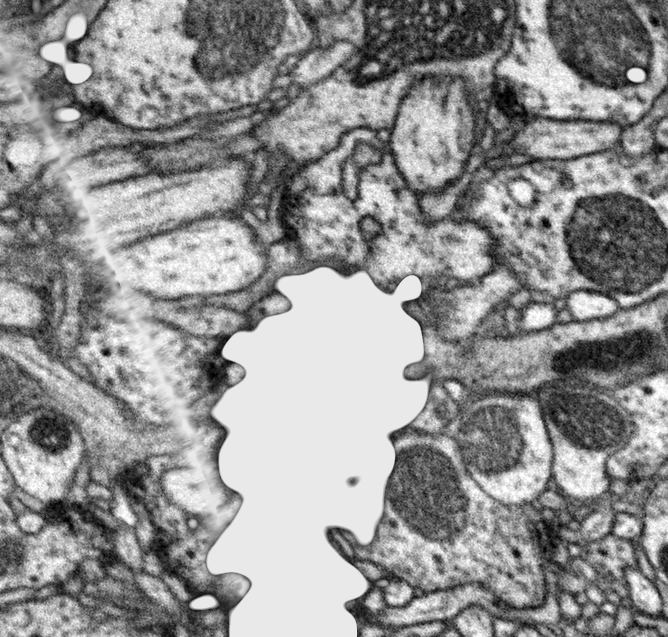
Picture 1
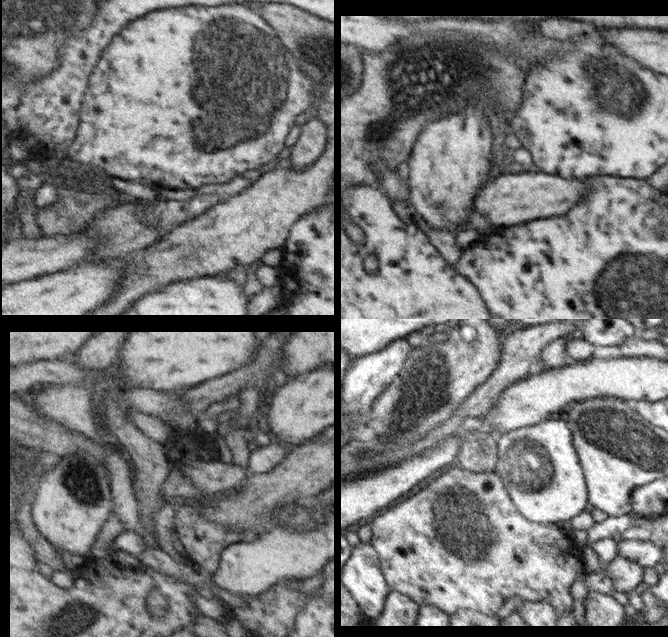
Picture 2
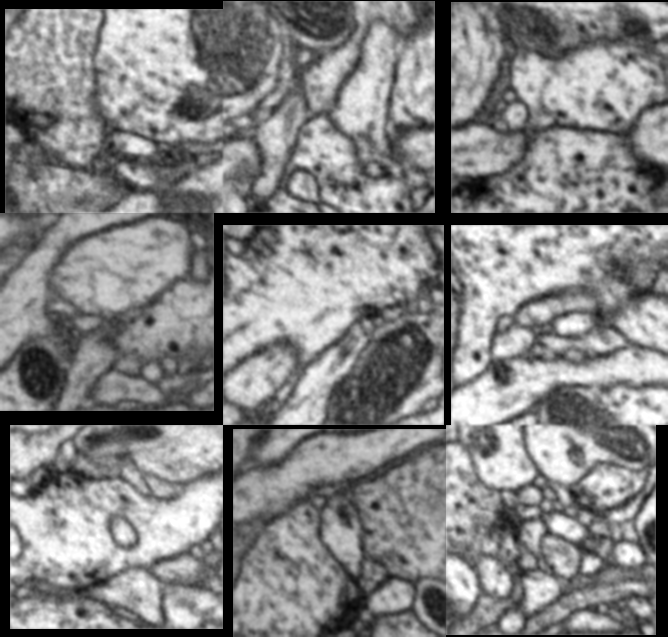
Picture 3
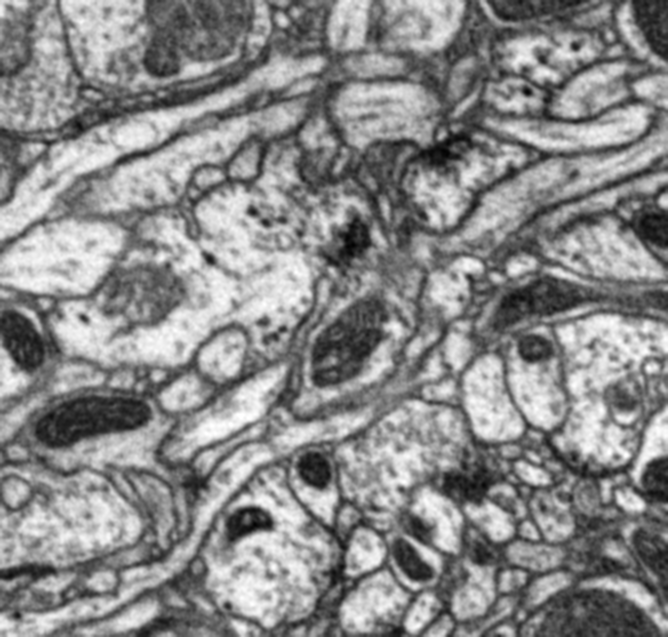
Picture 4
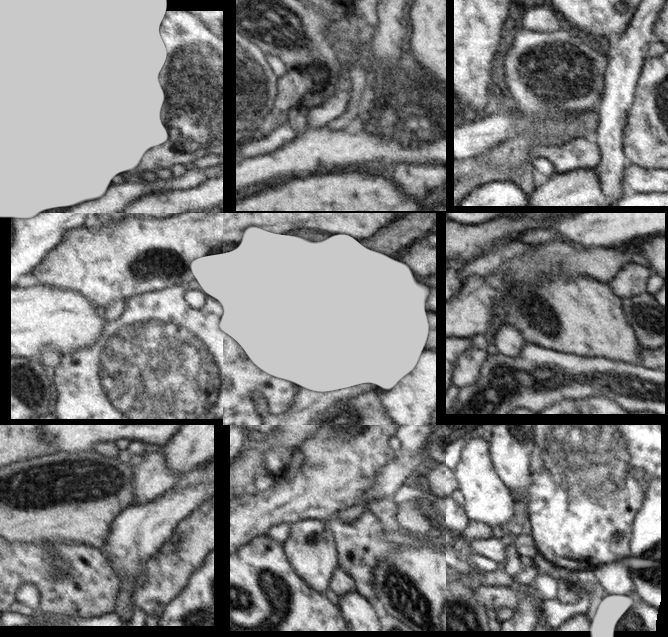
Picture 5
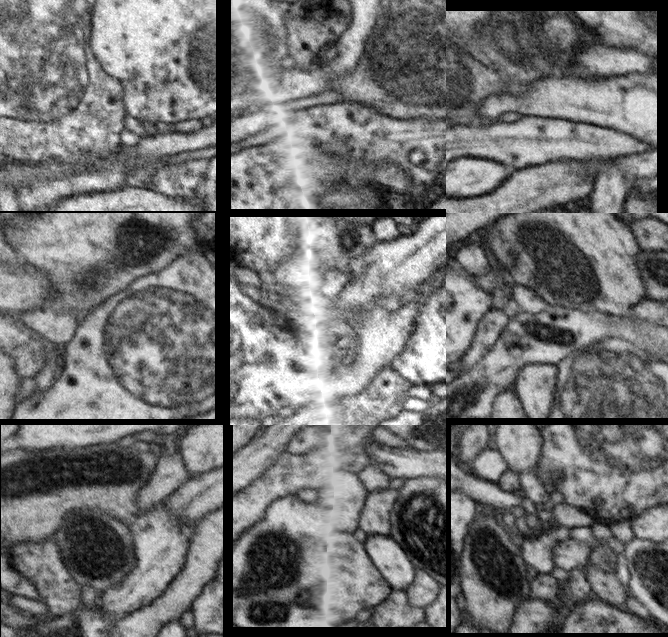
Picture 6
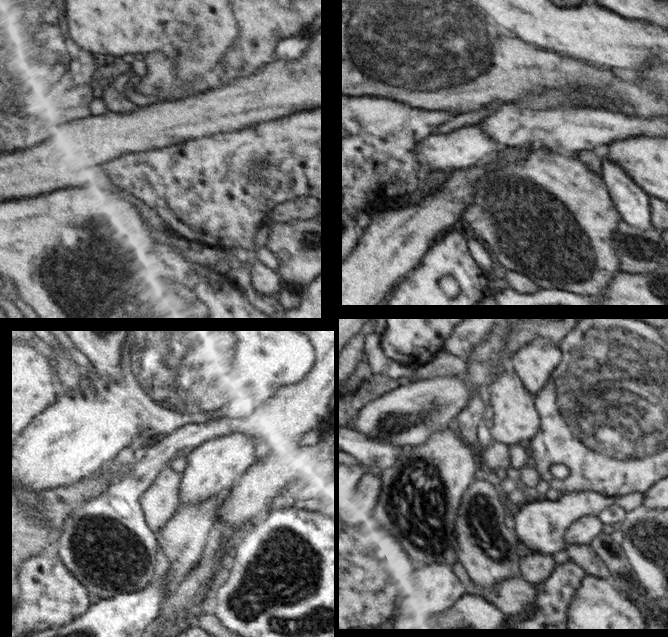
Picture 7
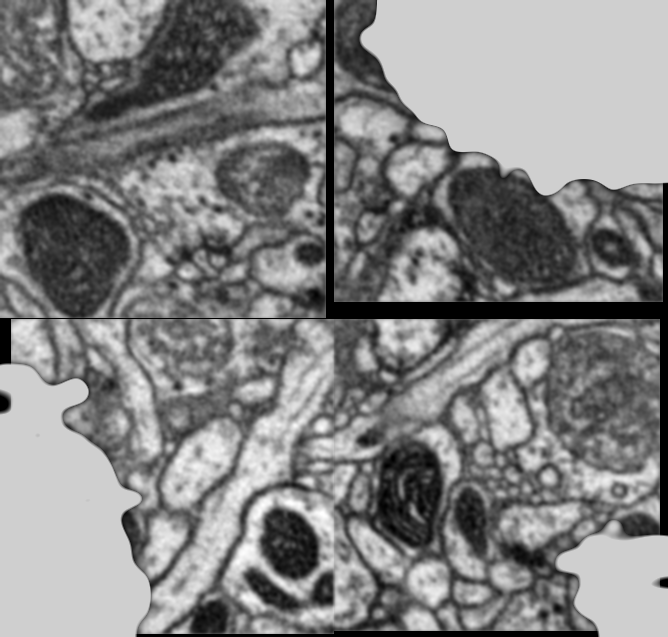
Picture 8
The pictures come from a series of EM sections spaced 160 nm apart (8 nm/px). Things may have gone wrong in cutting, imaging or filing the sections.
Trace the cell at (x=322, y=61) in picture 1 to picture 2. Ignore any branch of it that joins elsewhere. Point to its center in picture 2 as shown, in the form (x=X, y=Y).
(x=314, y=138)

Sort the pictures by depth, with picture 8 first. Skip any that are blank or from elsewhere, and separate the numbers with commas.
8, 7, 6, 5, 4, 3, 2, 1

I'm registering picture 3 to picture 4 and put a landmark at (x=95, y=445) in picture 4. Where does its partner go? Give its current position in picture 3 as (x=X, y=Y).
(x=125, y=466)

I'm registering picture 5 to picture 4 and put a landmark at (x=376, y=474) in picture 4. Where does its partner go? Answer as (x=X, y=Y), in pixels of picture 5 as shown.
(x=373, y=554)

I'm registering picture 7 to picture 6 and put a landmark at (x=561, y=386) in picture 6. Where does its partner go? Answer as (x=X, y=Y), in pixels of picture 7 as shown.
(x=561, y=371)

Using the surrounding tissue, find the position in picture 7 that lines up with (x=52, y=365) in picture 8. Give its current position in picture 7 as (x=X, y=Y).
(x=57, y=388)

